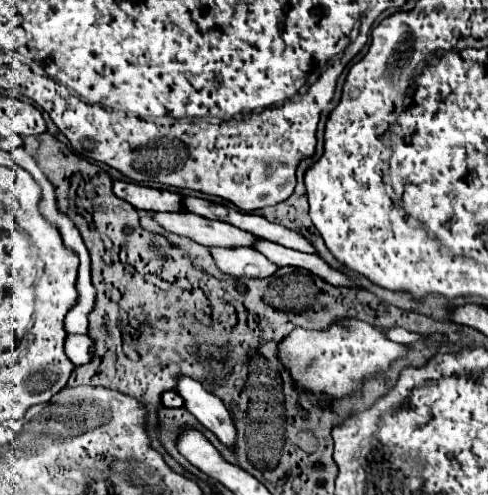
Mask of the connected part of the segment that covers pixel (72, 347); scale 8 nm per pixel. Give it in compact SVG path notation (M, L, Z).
M69 335L65 353L75 365L85 365L89 359L93 359L93 339L89 339L89 335Z

